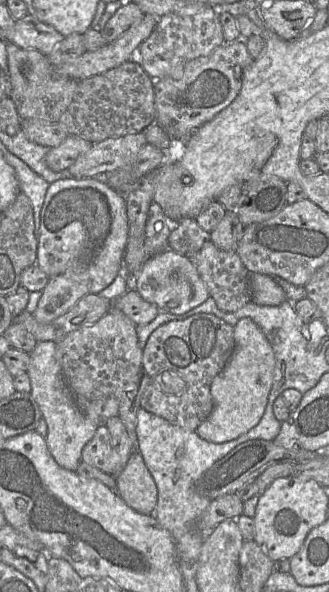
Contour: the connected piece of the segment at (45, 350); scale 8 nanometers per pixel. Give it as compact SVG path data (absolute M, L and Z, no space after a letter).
M38 342L30 353L27 374L31 383L31 396L39 406L47 424L45 438L49 452L59 466L76 471L81 461L82 449L93 438L99 423L88 419L77 407L57 359L56 343Z

